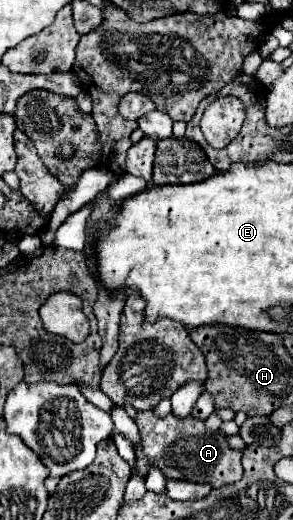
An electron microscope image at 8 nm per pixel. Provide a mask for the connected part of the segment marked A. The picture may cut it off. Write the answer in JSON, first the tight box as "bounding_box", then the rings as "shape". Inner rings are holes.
{"bounding_box":[135,410,243,488],"shape":[[[151,410],[137,412],[135,424],[139,428],[139,444],[135,446],[135,474],[147,476],[149,466],[159,468],[167,480],[207,482],[213,488],[237,482],[243,478],[241,450],[233,450],[227,442],[227,434],[221,430],[205,428],[205,420],[195,416],[177,418],[173,412],[165,418],[155,416]]]}

